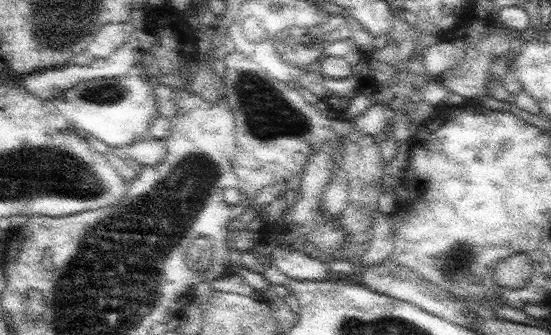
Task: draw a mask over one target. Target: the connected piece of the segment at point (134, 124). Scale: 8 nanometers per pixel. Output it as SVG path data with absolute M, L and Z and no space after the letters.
M127 73L125 76L117 78L95 78L82 81L72 89L64 90L53 98L54 106L63 113L72 125L75 123L79 131L88 131L90 135L106 141L112 147L128 148L136 140L149 135L152 122L159 116L158 103L156 103L154 88L150 87L145 75L132 75Z

